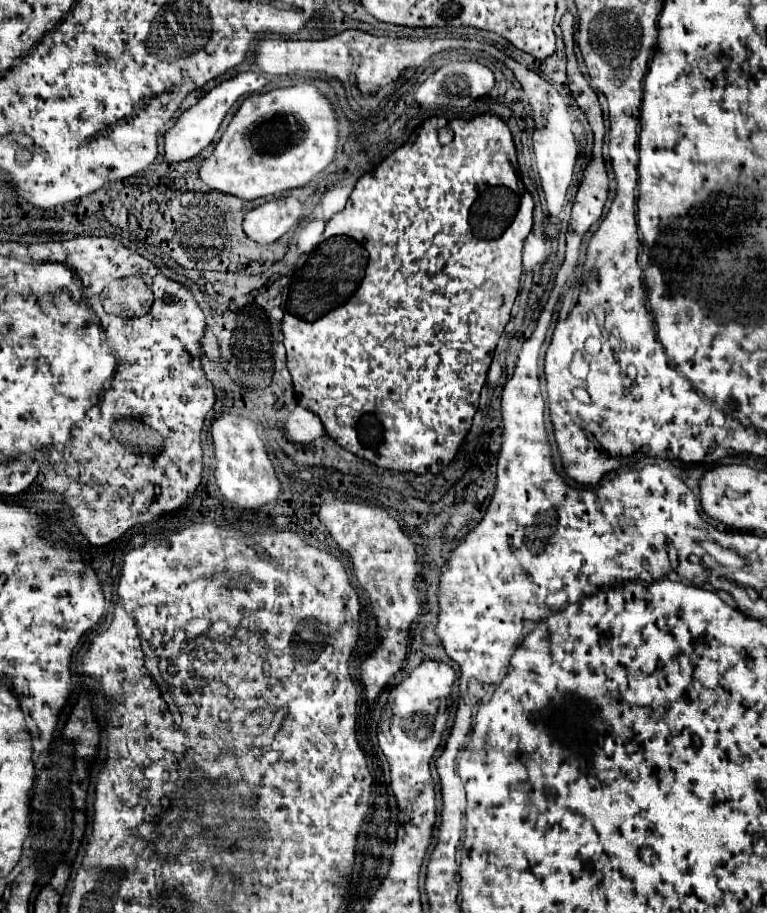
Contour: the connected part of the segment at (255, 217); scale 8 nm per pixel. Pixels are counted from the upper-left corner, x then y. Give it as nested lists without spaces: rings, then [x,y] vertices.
[[[277,197],[245,215],[243,231],[259,245],[279,241],[303,219],[303,205],[295,197]]]

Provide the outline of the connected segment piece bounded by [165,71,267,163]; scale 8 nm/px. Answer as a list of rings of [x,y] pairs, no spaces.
[[[247,71],[247,73],[239,73],[223,83],[219,83],[215,89],[211,89],[203,99],[199,99],[191,109],[187,109],[179,119],[177,123],[167,129],[165,133],[165,157],[173,163],[179,163],[179,161],[187,161],[195,155],[199,155],[215,137],[221,121],[225,119],[227,111],[235,105],[235,101],[243,95],[251,95],[251,93],[257,93],[261,91],[263,87],[267,85],[267,79],[261,75],[261,73],[253,73],[253,71]]]

